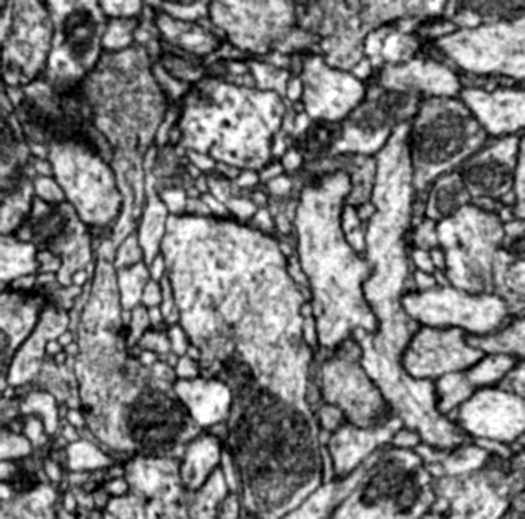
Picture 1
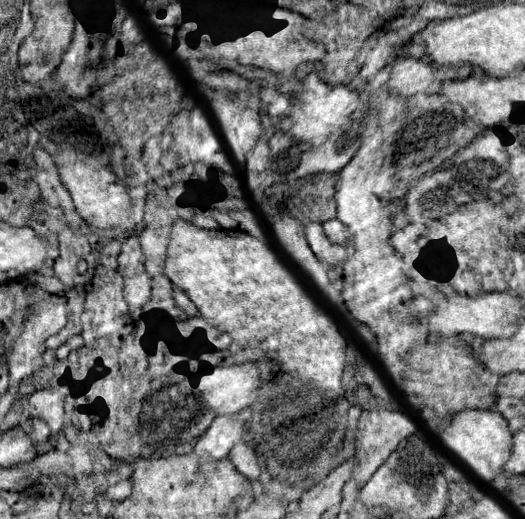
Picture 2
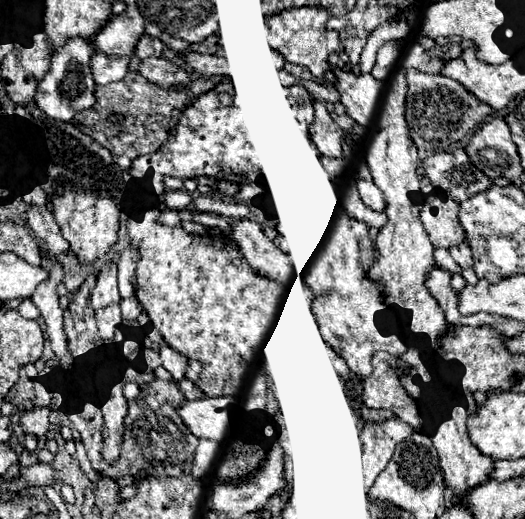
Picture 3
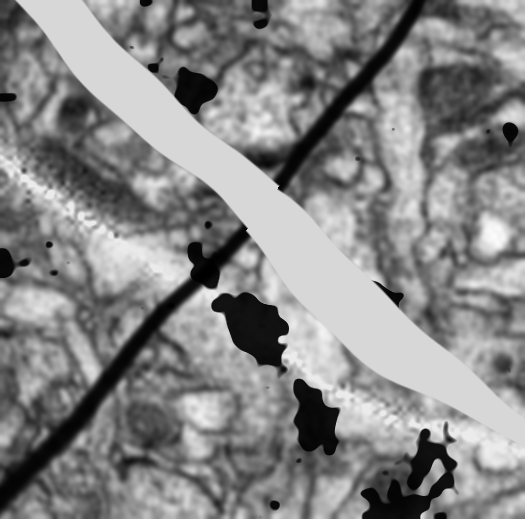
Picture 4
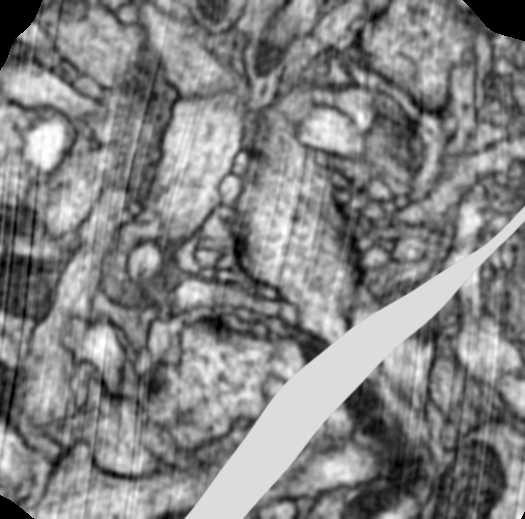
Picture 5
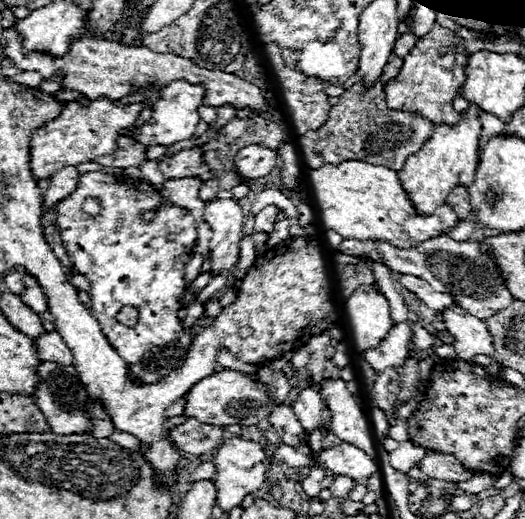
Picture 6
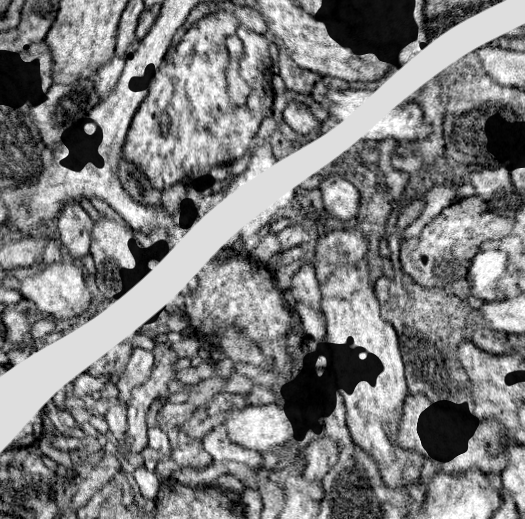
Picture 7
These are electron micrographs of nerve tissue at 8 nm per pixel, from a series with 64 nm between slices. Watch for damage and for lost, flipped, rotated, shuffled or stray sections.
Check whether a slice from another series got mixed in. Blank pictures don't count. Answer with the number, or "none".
none

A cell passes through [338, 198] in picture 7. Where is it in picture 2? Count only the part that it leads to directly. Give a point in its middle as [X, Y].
[329, 252]

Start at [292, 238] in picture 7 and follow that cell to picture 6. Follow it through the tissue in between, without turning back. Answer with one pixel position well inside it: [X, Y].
[266, 218]

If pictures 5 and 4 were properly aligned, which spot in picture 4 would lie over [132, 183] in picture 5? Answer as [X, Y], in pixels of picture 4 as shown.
[394, 230]

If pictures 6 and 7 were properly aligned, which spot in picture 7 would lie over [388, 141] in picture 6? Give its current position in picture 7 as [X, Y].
[426, 365]

